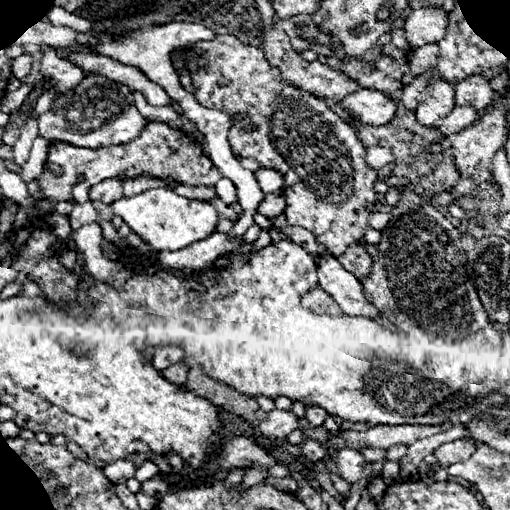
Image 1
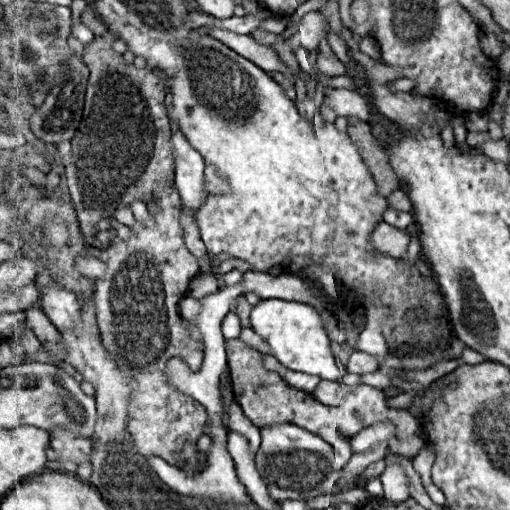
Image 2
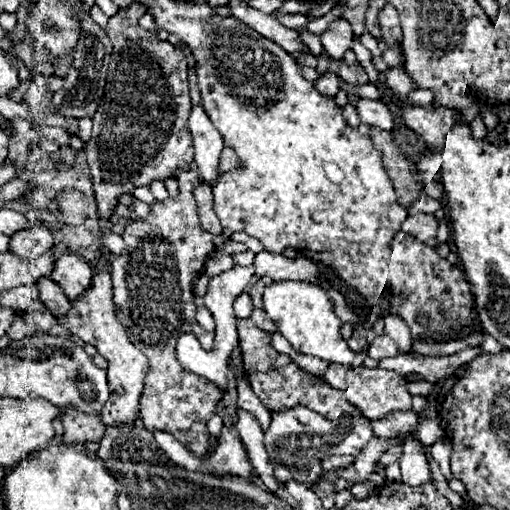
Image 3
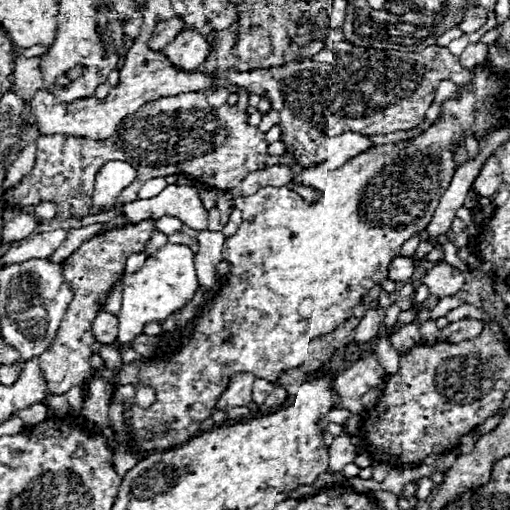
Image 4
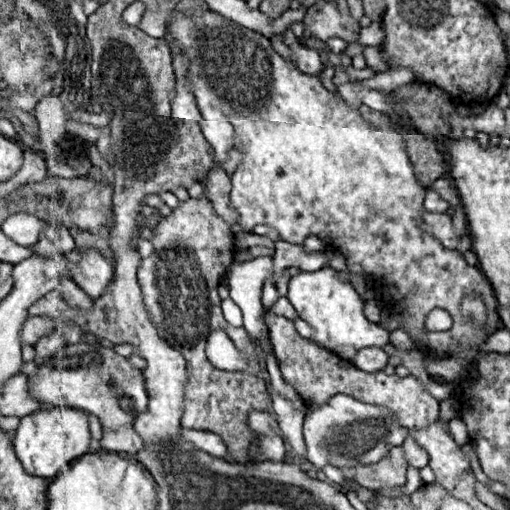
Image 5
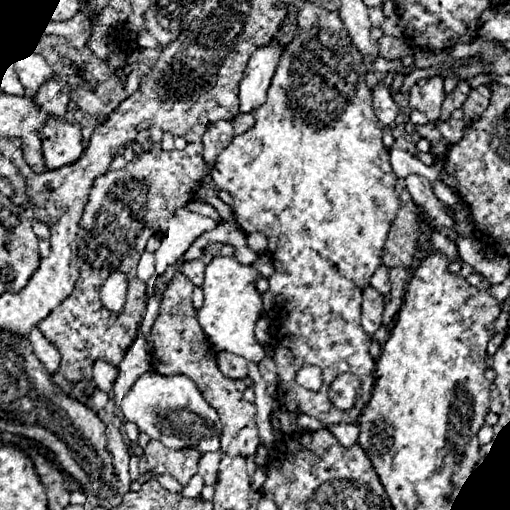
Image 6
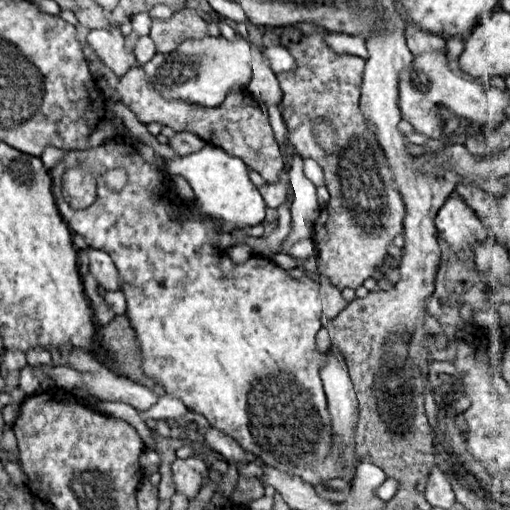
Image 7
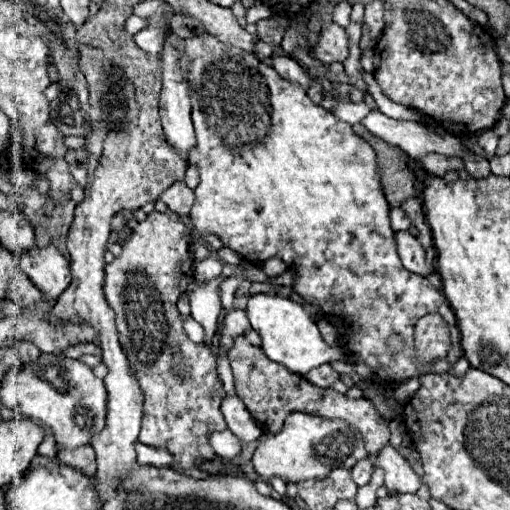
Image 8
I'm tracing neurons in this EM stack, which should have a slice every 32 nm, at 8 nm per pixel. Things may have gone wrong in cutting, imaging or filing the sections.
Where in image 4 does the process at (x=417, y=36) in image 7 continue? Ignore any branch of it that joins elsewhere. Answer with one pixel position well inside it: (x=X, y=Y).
(x=26, y=80)

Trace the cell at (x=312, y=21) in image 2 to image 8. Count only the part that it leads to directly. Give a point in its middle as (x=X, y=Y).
(x=335, y=45)

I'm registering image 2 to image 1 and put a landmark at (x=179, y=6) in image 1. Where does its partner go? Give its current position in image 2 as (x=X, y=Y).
(x=166, y=504)

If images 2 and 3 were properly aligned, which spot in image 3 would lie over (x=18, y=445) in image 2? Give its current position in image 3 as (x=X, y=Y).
(x=27, y=417)

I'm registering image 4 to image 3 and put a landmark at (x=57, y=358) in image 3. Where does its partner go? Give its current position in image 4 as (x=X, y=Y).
(x=100, y=44)

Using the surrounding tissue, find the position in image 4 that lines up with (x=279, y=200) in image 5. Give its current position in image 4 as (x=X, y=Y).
(x=265, y=234)

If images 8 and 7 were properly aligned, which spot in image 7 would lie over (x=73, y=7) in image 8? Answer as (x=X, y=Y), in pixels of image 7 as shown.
(x=441, y=490)

